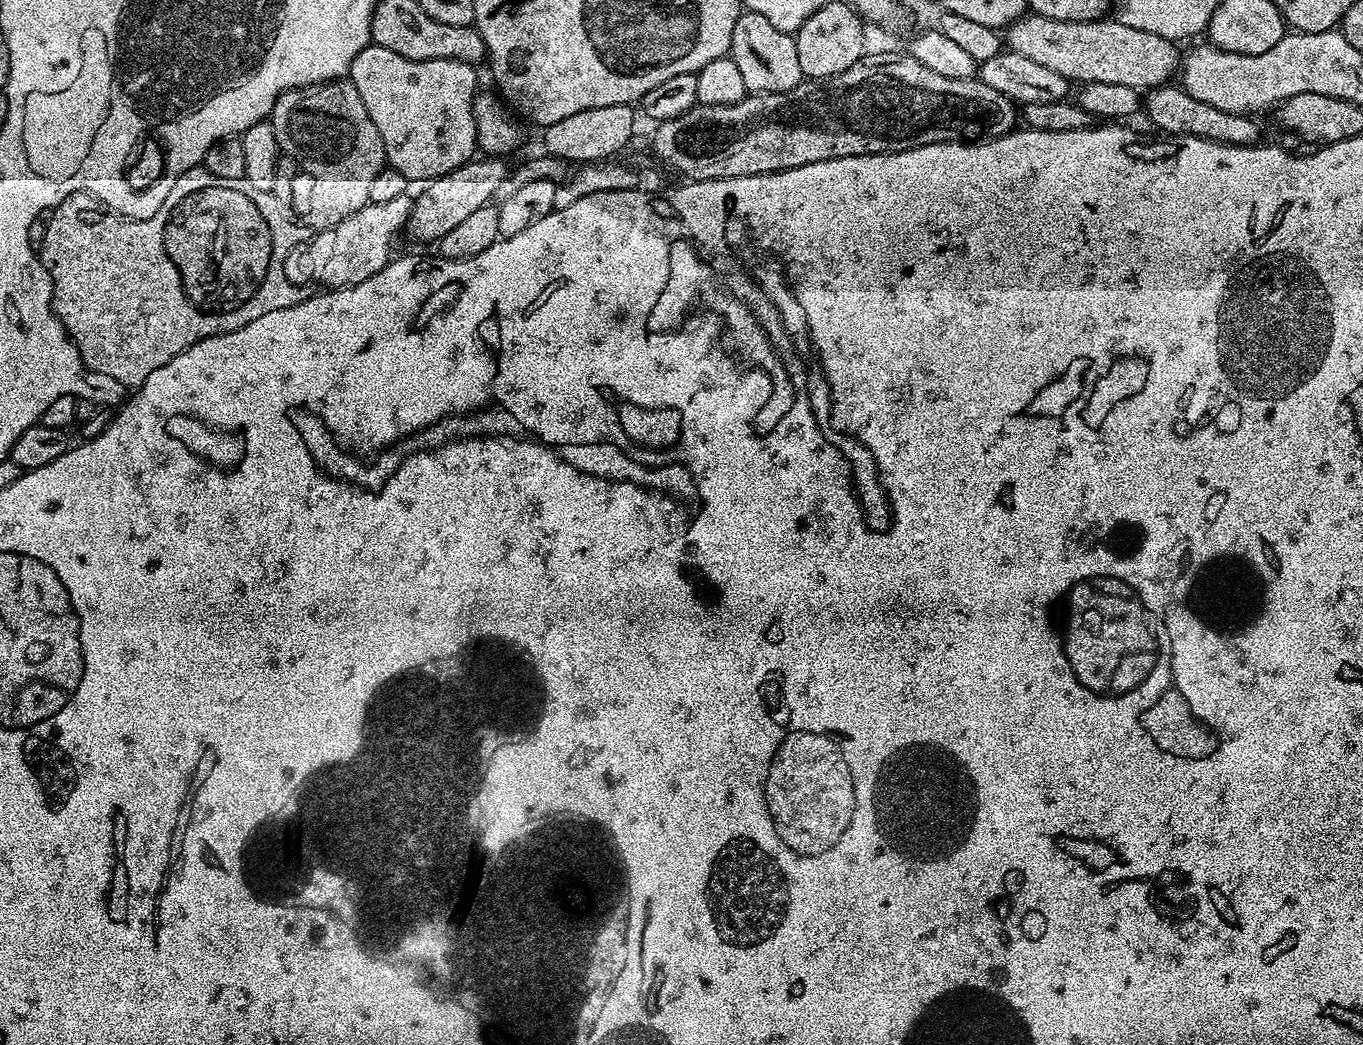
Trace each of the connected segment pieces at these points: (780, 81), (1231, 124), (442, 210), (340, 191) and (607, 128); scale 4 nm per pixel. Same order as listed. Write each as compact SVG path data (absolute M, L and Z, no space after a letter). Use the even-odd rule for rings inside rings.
M741 11L738 22L734 22L734 38L730 53L734 66L746 81L749 93L757 92L789 92L805 79L802 66L798 66L798 50L793 33L778 30L762 14Z
M1169 82L1160 85L1158 88L1147 89L1146 95L1142 100L1143 115L1148 115L1148 120L1157 128L1157 133L1167 134L1168 136L1193 136L1194 138L1206 138L1213 140L1219 144L1246 144L1256 146L1261 143L1260 128L1255 124L1251 115L1243 112L1227 112L1226 110L1218 110L1214 106L1206 106L1206 102L1198 102L1198 98L1194 98L1185 88L1177 86L1175 83Z
M473 158L467 164L458 166L458 170L450 170L450 174L442 174L437 180L427 181L421 187L424 189L421 190L420 197L415 197L412 213L408 215L406 236L412 240L421 240L424 244L430 243L431 240L432 243L438 242L443 236L450 234L454 226L460 225L469 214L474 214L474 210L493 203L498 186L502 186L510 171L509 165L506 166L504 163L505 161L500 158Z
M341 78L327 84L313 84L311 88L293 88L273 106L270 123L281 153L290 154L299 171L312 179L312 184L297 183L294 190L295 215L301 224L313 230L333 228L369 204L370 186L386 167L384 147L382 134L378 134L378 126L374 126L366 105L362 103L362 94L358 94L351 82Z
M631 104L578 110L578 114L570 114L570 118L562 118L562 122L554 122L543 129L543 151L572 166L611 161L619 157L616 155L631 142L632 131L636 128L636 116L637 109Z

